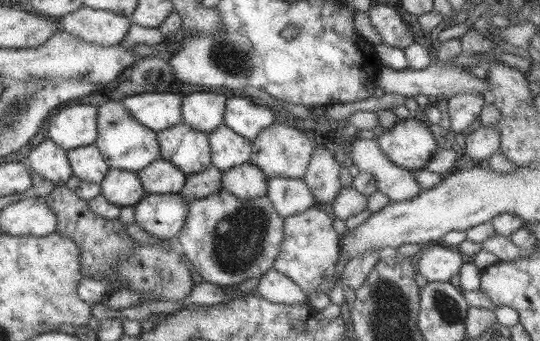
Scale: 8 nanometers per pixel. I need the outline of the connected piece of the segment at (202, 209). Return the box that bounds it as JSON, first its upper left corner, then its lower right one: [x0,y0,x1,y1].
[175,189,283,288]

